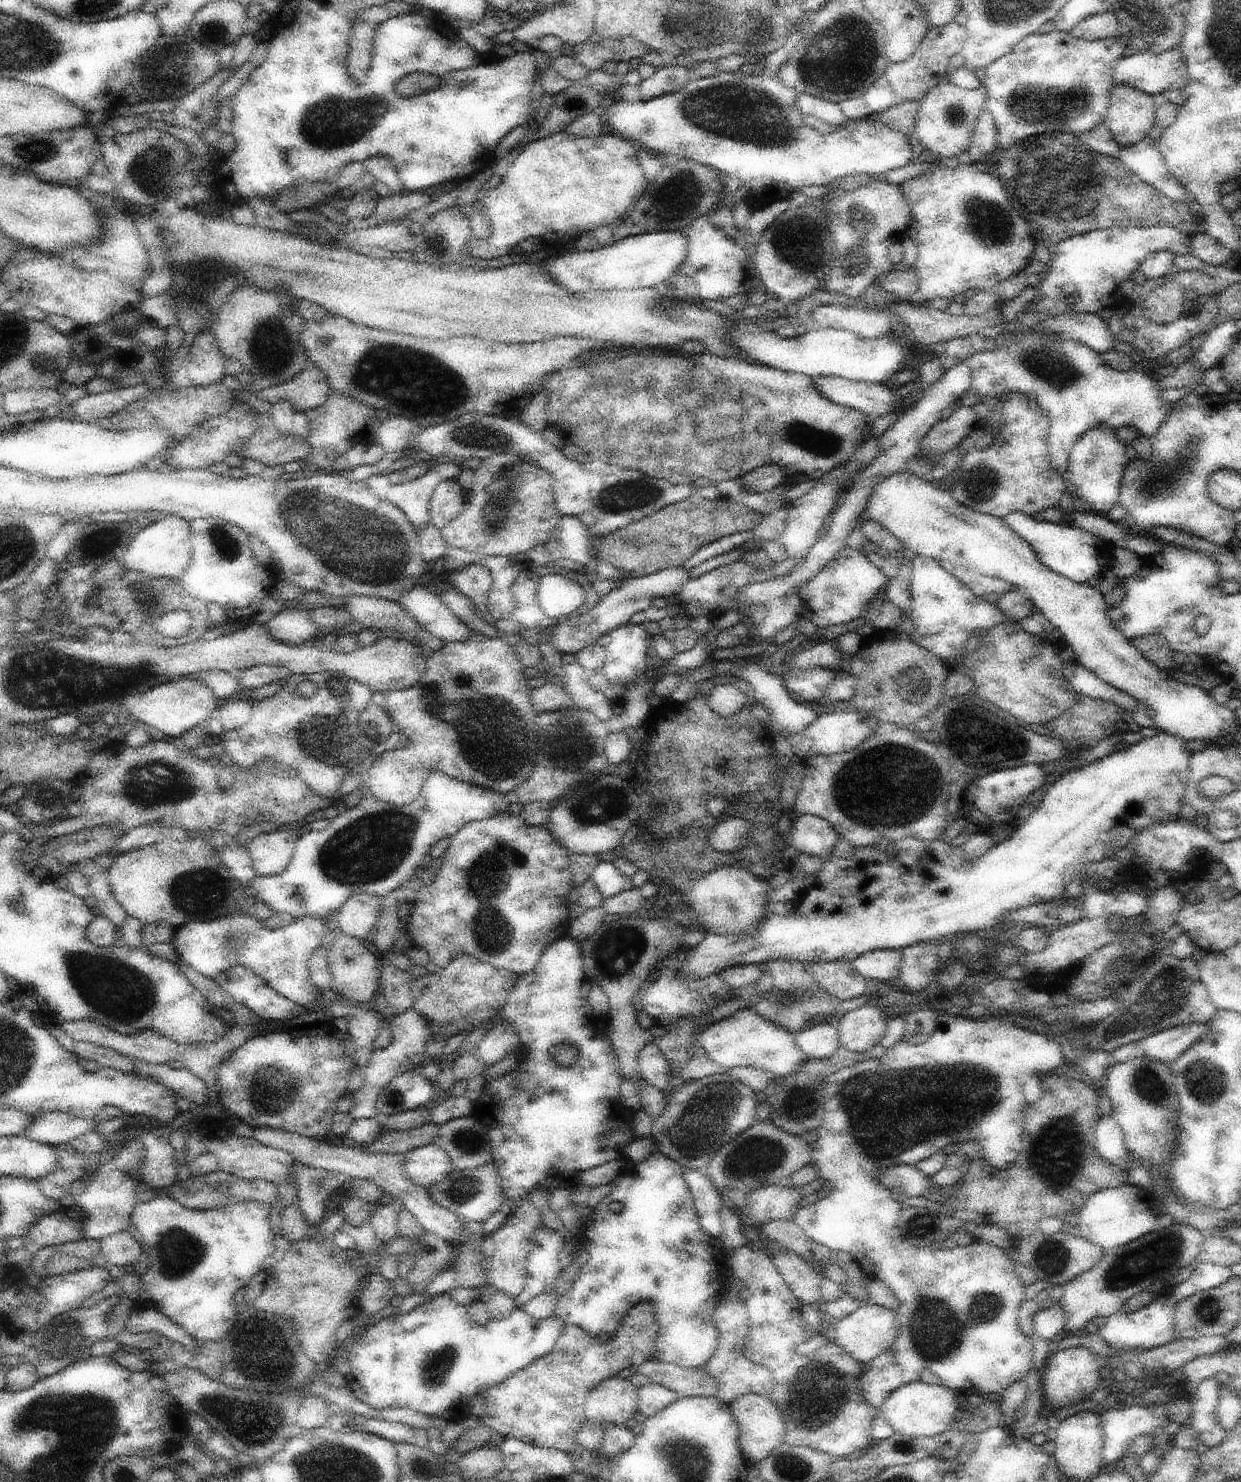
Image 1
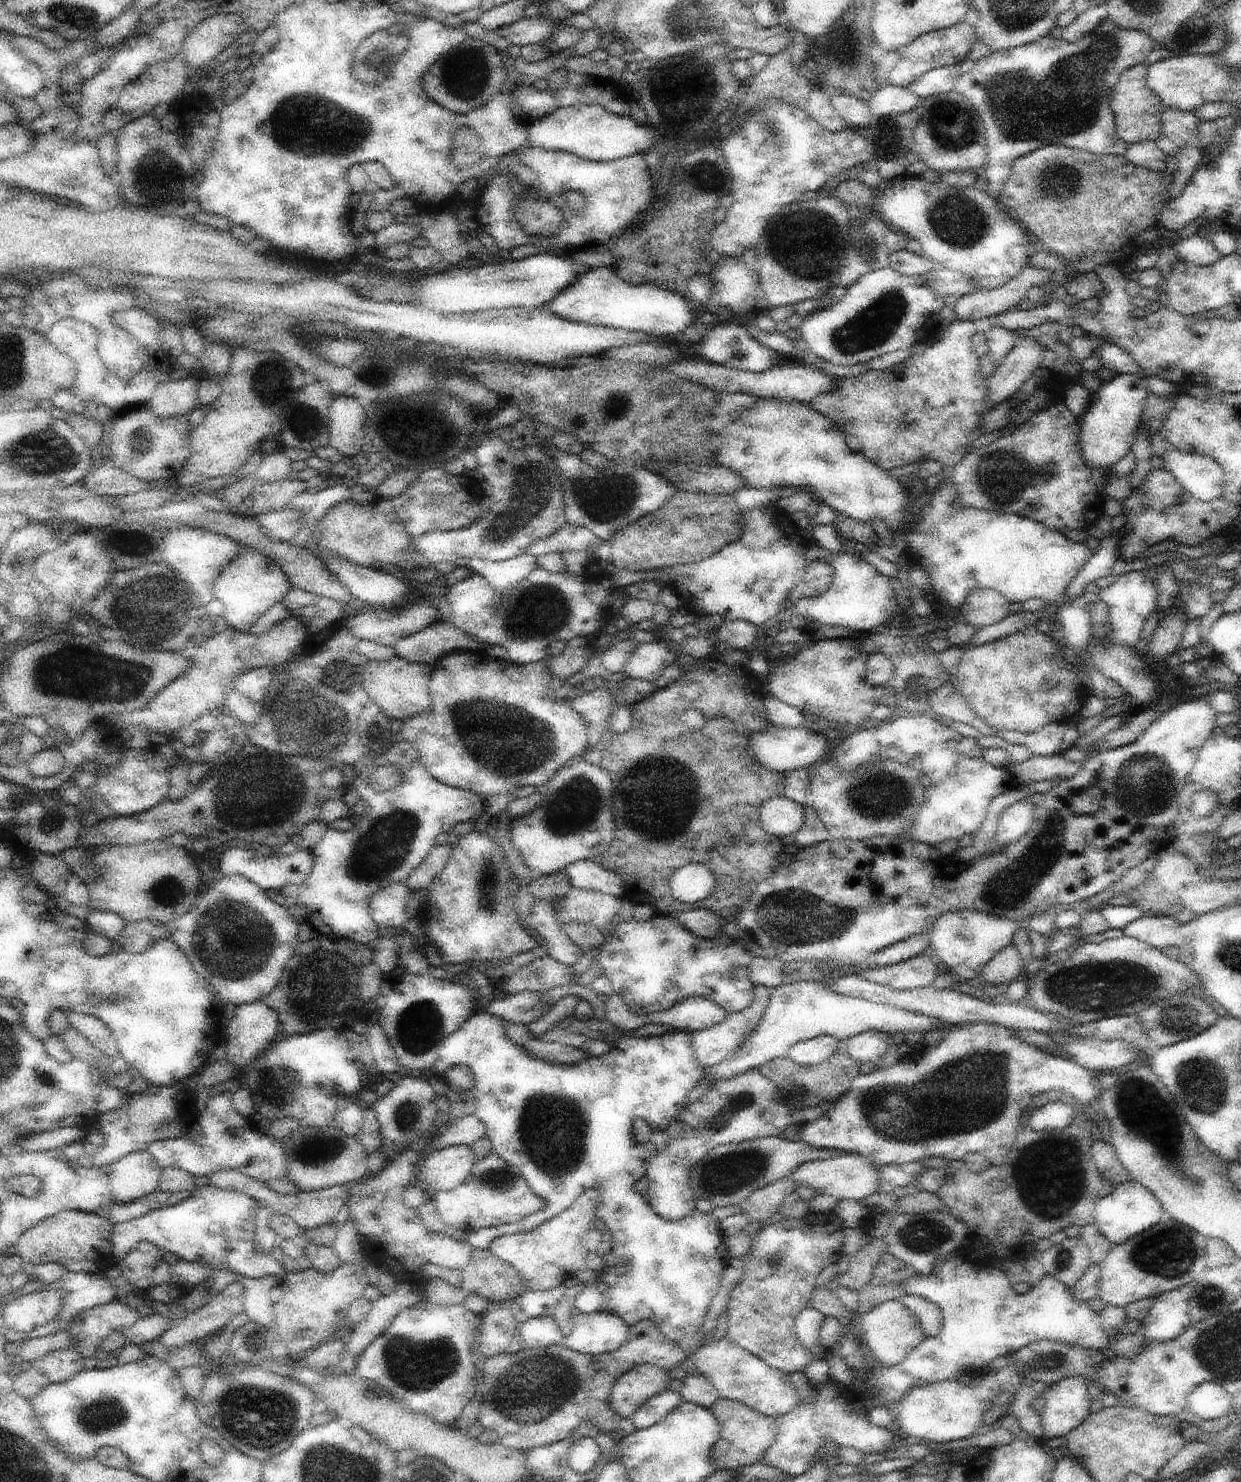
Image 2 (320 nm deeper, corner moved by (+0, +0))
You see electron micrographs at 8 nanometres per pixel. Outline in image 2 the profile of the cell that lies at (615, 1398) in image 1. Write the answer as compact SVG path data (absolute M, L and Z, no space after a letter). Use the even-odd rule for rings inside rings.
M642 1363L617 1378L609 1406L622 1418L632 1418L647 1400L670 1388L672 1379L667 1369Z

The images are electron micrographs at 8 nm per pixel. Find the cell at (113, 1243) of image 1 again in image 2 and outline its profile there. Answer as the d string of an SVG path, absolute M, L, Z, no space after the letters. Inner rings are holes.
M142 1241L118 1263L121 1274L134 1288L147 1289L155 1284L157 1266L164 1261L165 1250Z

